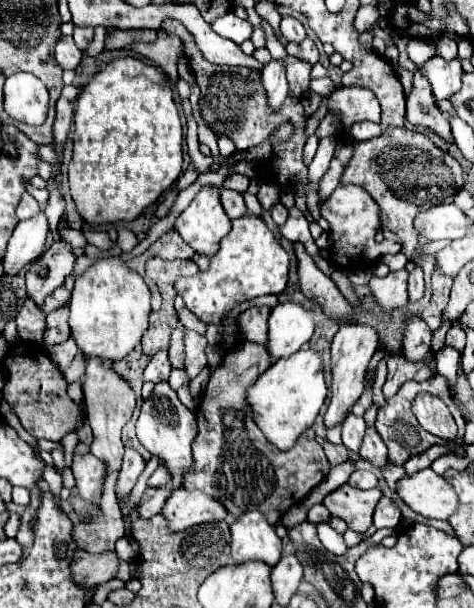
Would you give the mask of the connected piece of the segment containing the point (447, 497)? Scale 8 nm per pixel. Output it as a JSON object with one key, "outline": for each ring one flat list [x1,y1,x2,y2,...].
{"outline":[[431,468,401,478,397,494,413,512,425,518,449,520,449,516,457,510,457,494,451,484]]}

